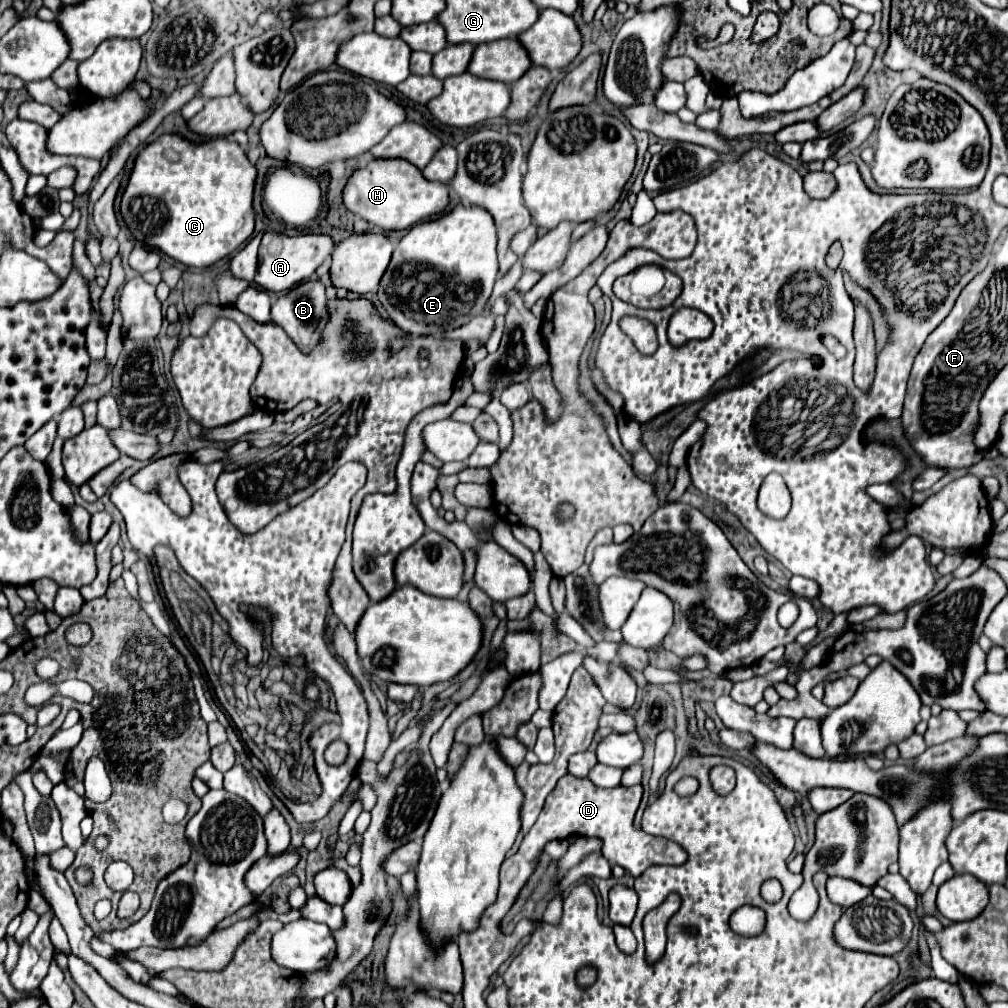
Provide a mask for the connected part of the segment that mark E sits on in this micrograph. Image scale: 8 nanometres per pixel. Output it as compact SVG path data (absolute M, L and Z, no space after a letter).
M457 206L437 220L413 226L393 250L377 298L387 316L407 334L435 336L479 316L497 280L497 236L483 208Z

